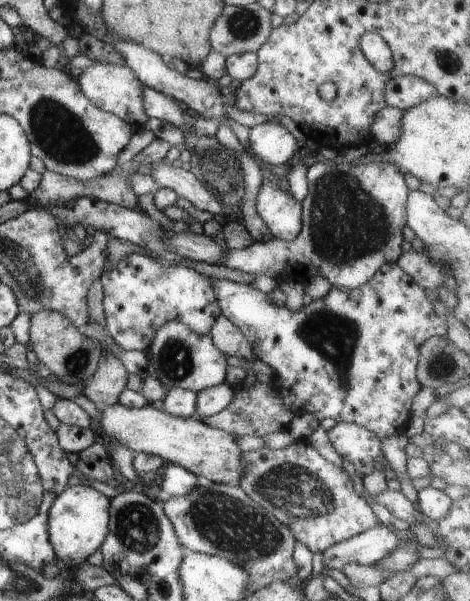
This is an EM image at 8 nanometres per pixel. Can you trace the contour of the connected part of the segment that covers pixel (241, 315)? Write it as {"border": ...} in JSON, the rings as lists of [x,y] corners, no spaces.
{"border":[[[398,263],[383,264],[378,272],[371,276],[358,289],[349,288],[334,288],[331,287],[329,292],[318,298],[317,300],[308,299],[307,303],[297,310],[291,311],[285,304],[276,304],[268,293],[260,292],[252,285],[229,281],[227,279],[217,280],[212,279],[215,291],[218,295],[219,307],[221,314],[226,316],[228,320],[232,321],[238,327],[238,330],[244,335],[244,338],[252,345],[255,356],[265,362],[272,368],[273,377],[270,382],[271,386],[275,388],[278,396],[281,396],[282,402],[290,412],[295,416],[302,414],[312,414],[319,421],[324,418],[332,418],[337,423],[352,423],[364,427],[367,431],[373,432],[380,440],[383,438],[404,435],[406,424],[411,419],[411,402],[412,398],[420,390],[421,384],[417,380],[417,364],[419,361],[419,348],[421,344],[430,337],[444,337],[447,331],[447,321],[445,316],[438,316],[434,313],[433,300],[429,300],[423,292],[423,288],[416,284],[409,274],[406,274]]]}

